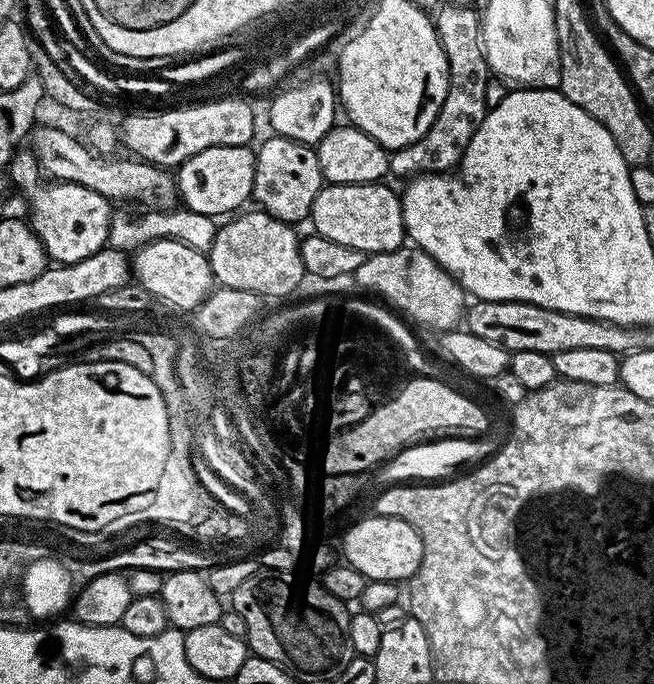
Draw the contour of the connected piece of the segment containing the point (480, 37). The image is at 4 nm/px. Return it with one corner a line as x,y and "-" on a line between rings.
448,4
435,13
434,23
442,50
448,59
448,93
430,126
422,138
404,148
397,148
389,155
388,171
394,177
426,176
430,172
452,172
460,165
470,138
482,126
488,112
486,82
490,69
484,57
484,25
479,11
464,4

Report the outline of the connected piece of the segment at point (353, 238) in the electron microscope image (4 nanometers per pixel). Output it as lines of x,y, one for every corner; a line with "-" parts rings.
377,182
374,184
330,184
325,183
320,193
314,200
310,224
313,224
315,235
336,242
341,246
362,251
365,254
377,252
389,252
395,248
405,247
406,233
404,219
402,218
402,206
400,196
392,193
387,188
387,183

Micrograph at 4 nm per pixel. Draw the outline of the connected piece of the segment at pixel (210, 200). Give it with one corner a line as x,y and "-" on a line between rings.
214,146
194,154
174,176
183,207
213,218
227,217
243,209
243,204
253,199
255,160
256,153
248,146

